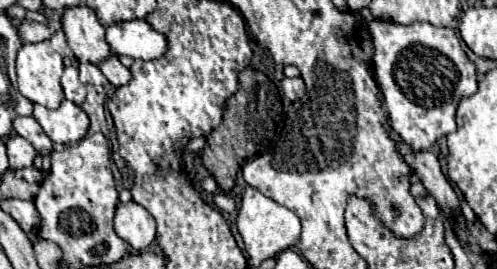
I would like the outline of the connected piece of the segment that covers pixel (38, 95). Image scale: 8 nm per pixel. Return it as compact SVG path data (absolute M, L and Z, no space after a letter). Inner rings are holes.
M50 40L40 44L24 44L16 58L18 90L34 104L58 108L64 100L60 86L62 56L50 46Z

